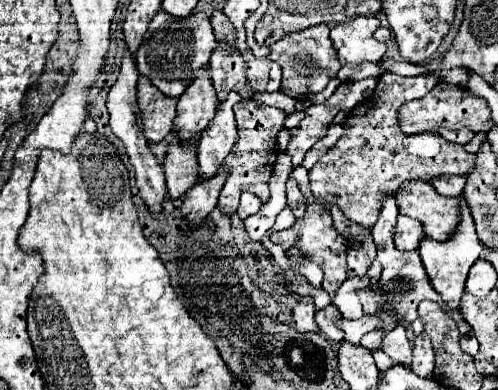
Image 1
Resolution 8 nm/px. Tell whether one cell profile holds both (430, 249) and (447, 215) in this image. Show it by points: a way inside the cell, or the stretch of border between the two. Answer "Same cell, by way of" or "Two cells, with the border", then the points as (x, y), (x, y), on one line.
Two cells, with the border (425, 236), (433, 238), (433, 240), (445, 241), (449, 239), (449, 236), (453, 235), (460, 218), (460, 204), (457, 197)

